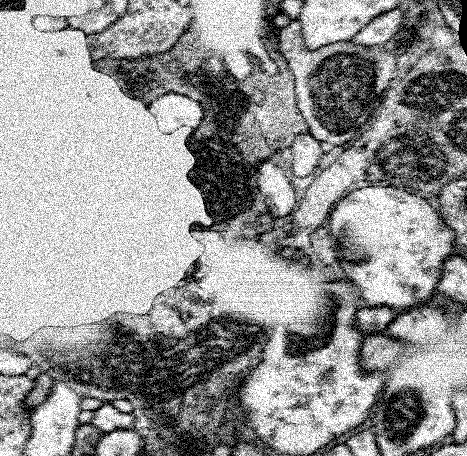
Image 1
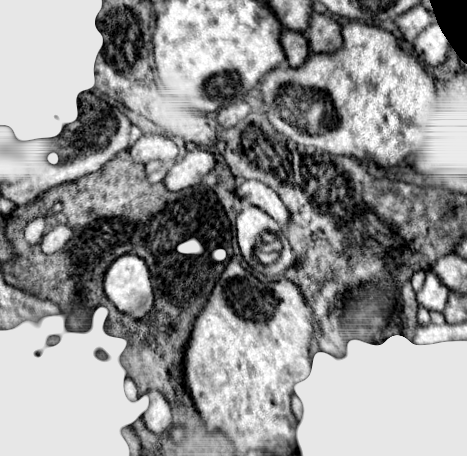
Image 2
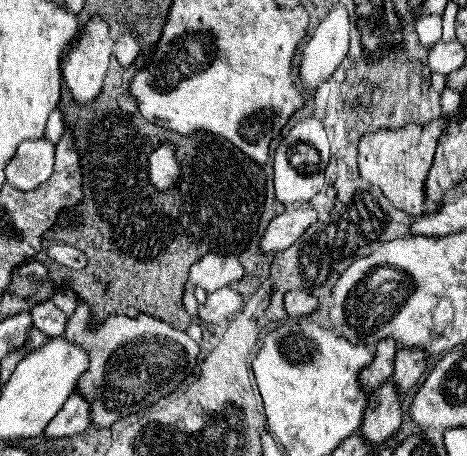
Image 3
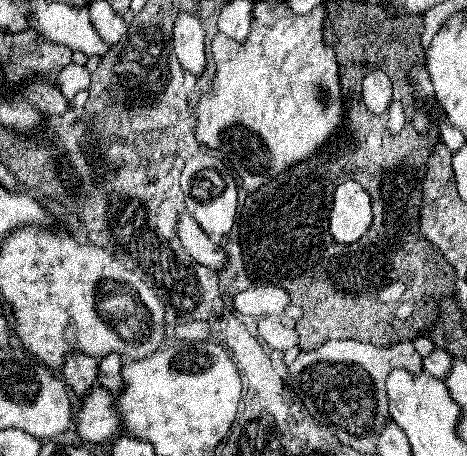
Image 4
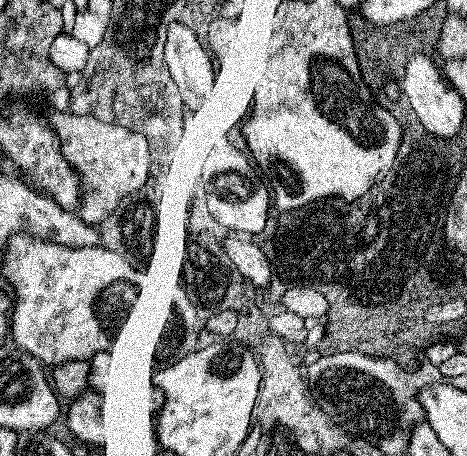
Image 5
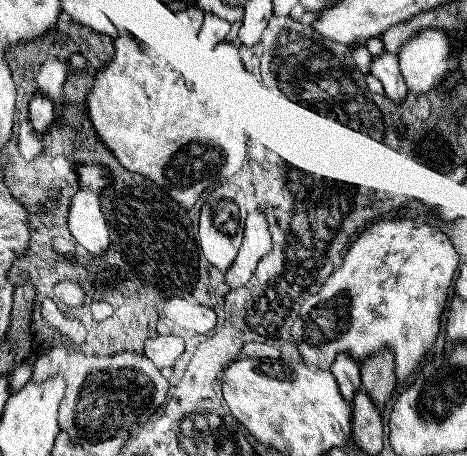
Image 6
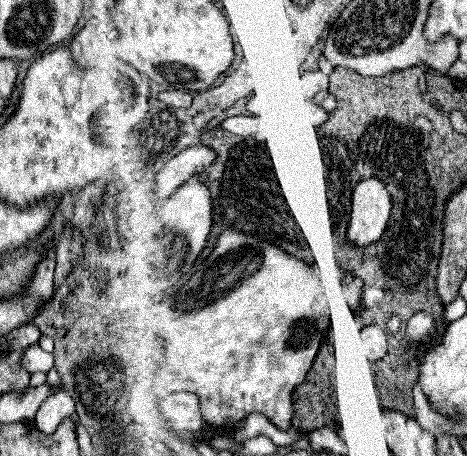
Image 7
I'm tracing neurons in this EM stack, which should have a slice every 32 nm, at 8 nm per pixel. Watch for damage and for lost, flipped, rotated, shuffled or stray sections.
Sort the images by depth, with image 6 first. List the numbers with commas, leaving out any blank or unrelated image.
6, 1, 2, 4, 7, 3, 5

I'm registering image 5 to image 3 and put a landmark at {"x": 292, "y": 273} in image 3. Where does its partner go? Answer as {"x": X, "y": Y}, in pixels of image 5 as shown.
{"x": 232, "y": 299}

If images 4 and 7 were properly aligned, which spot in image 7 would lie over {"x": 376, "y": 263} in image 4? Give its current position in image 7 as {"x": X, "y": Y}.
{"x": 407, "y": 154}

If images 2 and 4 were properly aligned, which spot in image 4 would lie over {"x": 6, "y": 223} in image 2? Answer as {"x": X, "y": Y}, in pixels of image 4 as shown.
{"x": 426, "y": 328}

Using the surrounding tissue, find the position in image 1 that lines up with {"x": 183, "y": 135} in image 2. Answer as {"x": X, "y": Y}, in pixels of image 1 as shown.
{"x": 310, "y": 189}

